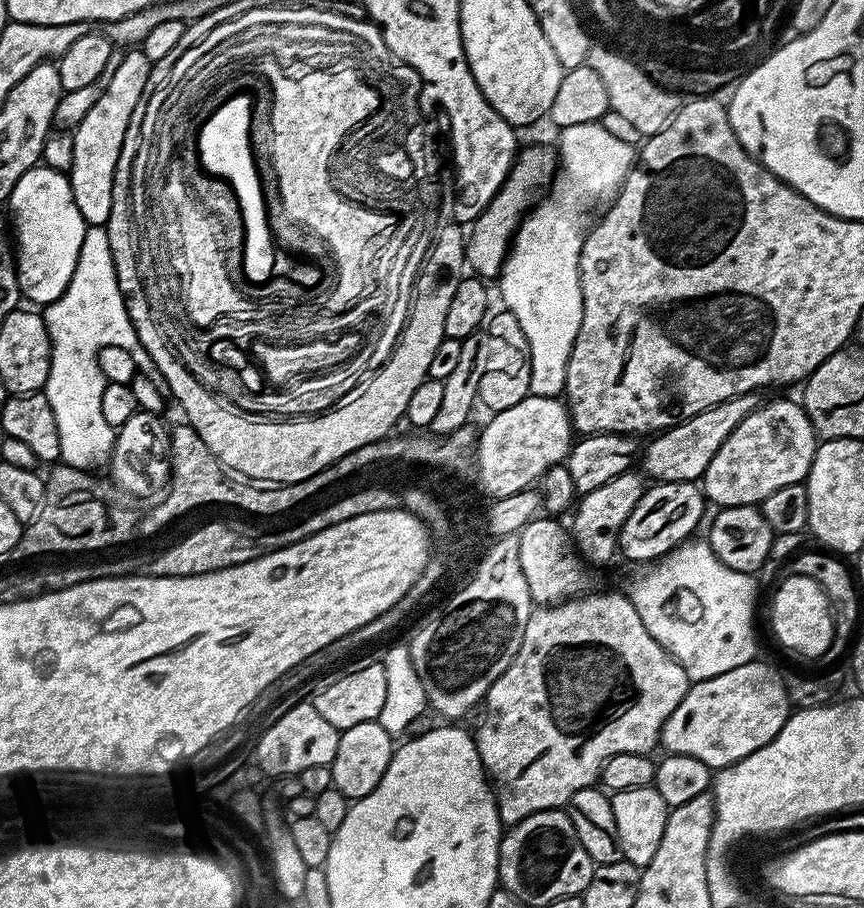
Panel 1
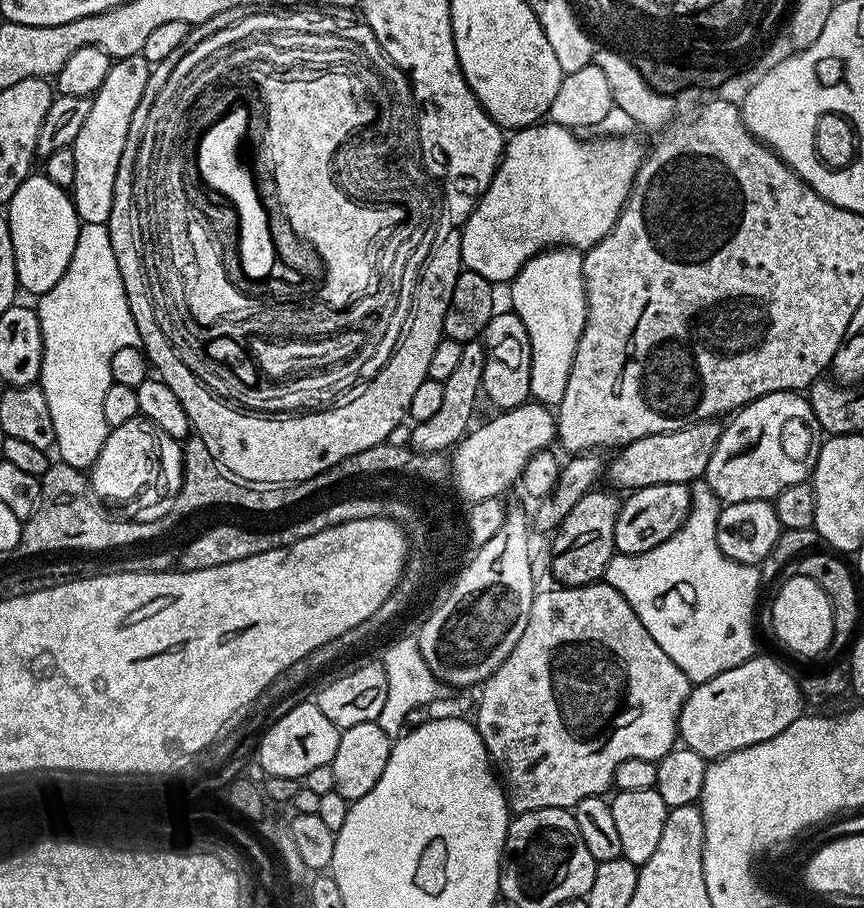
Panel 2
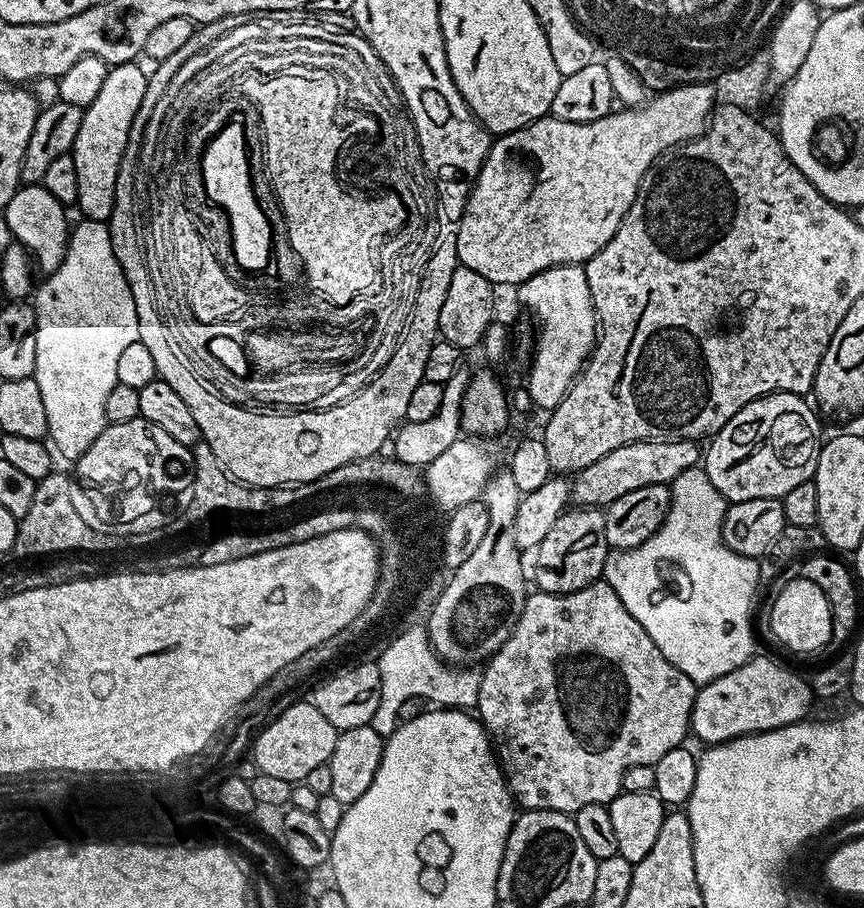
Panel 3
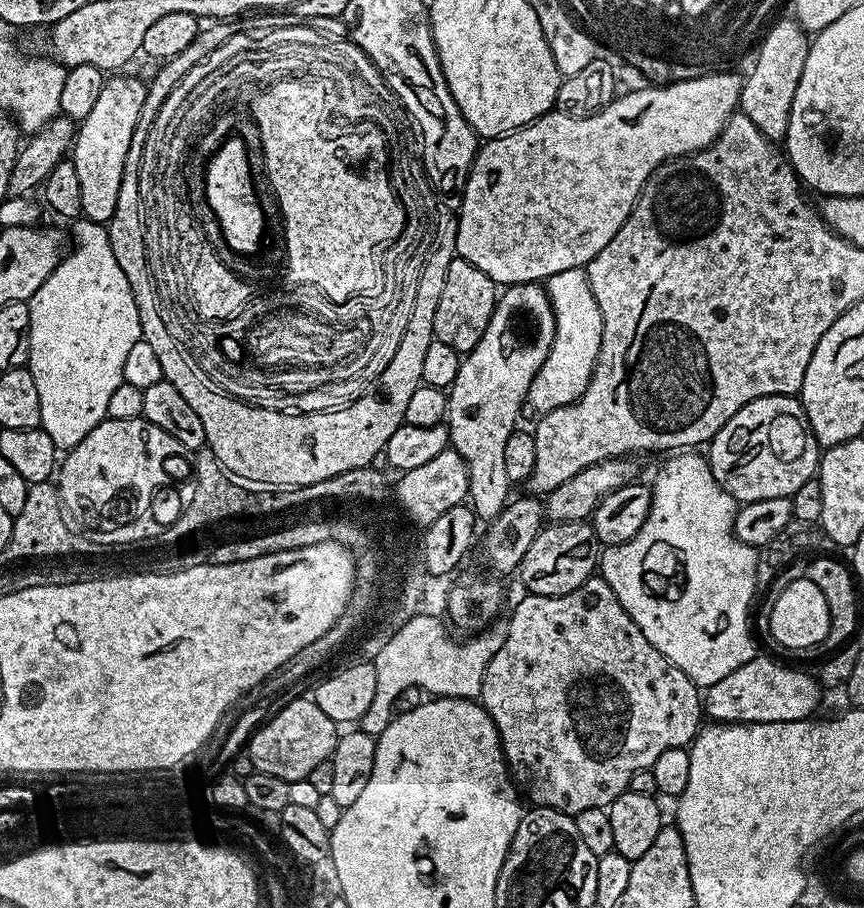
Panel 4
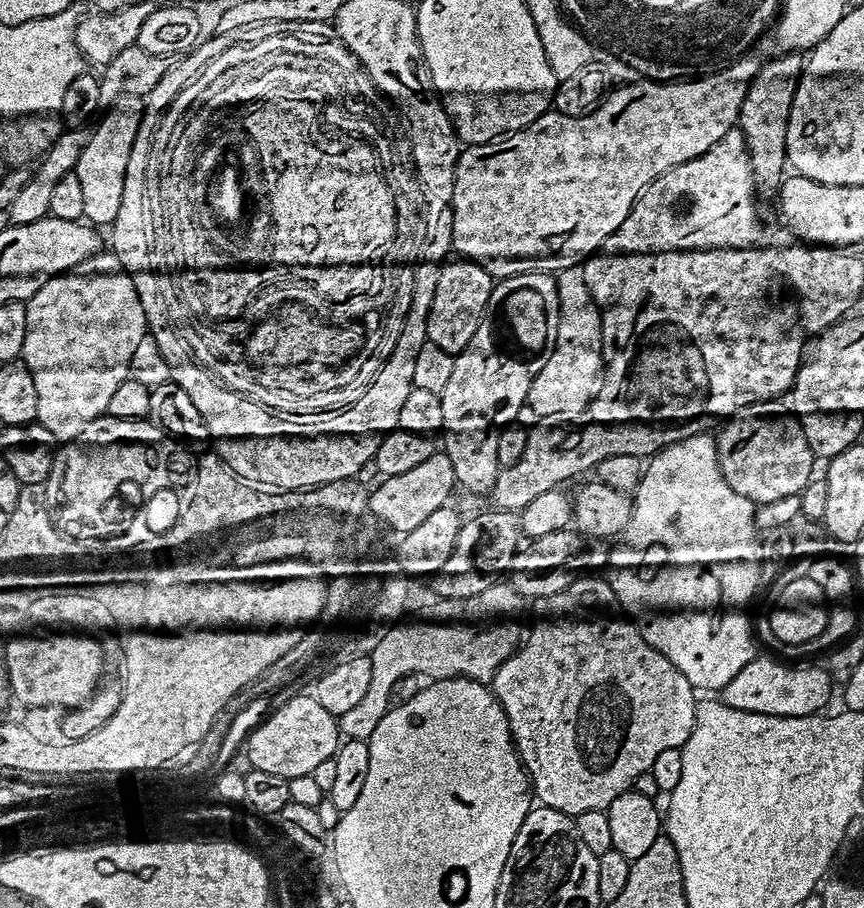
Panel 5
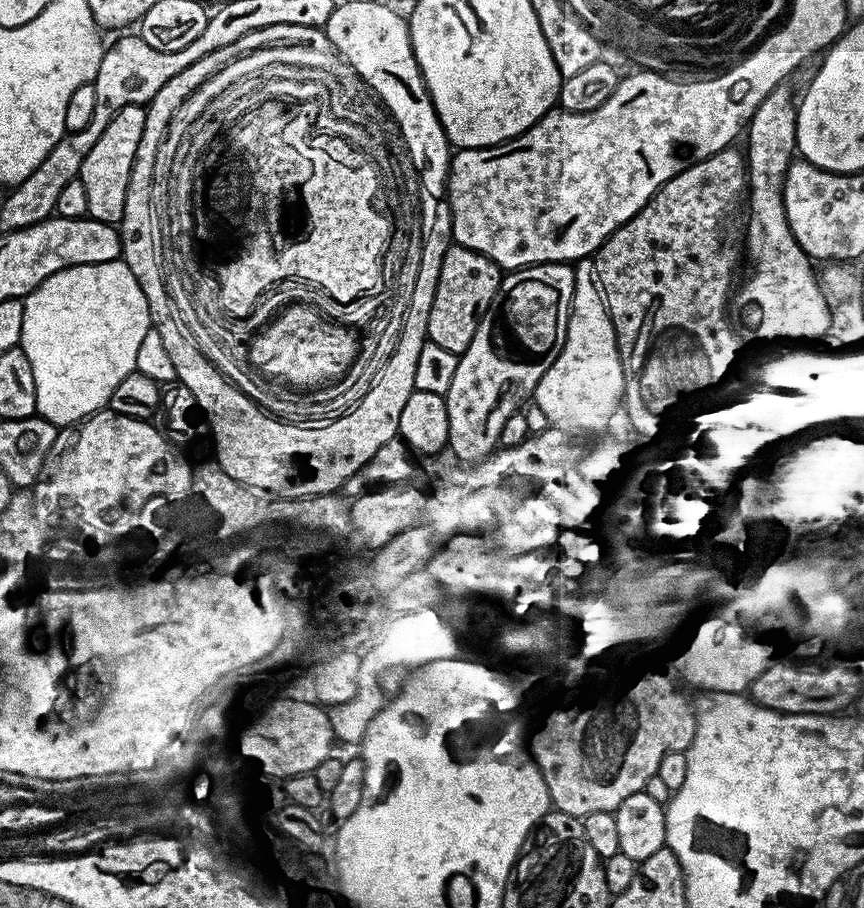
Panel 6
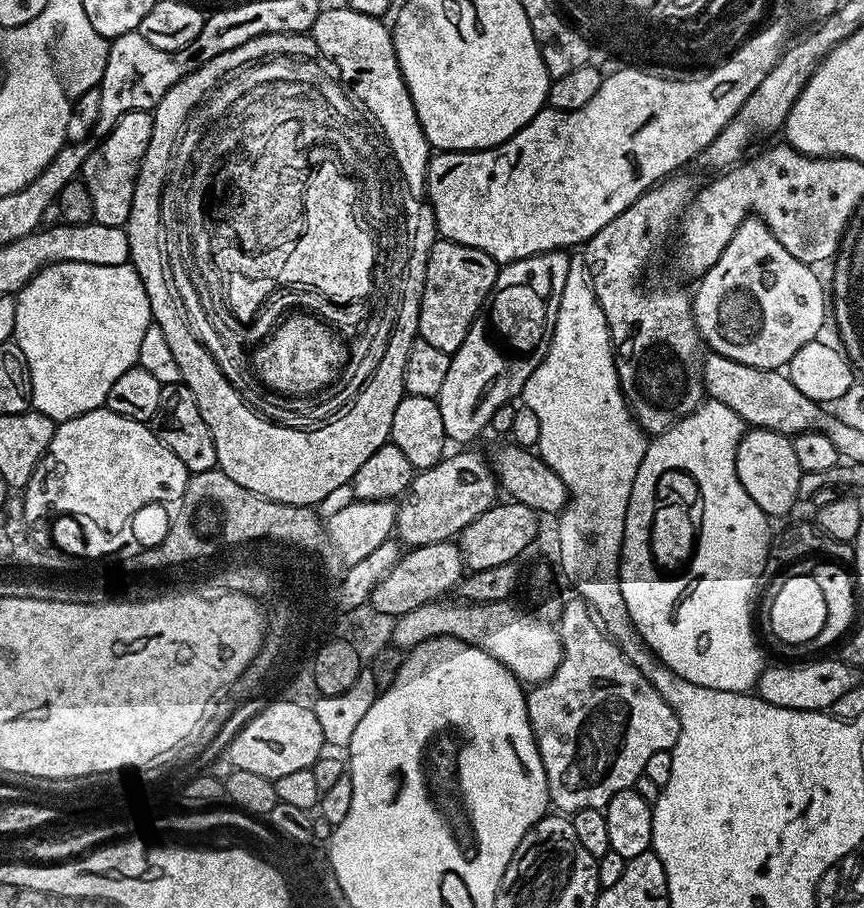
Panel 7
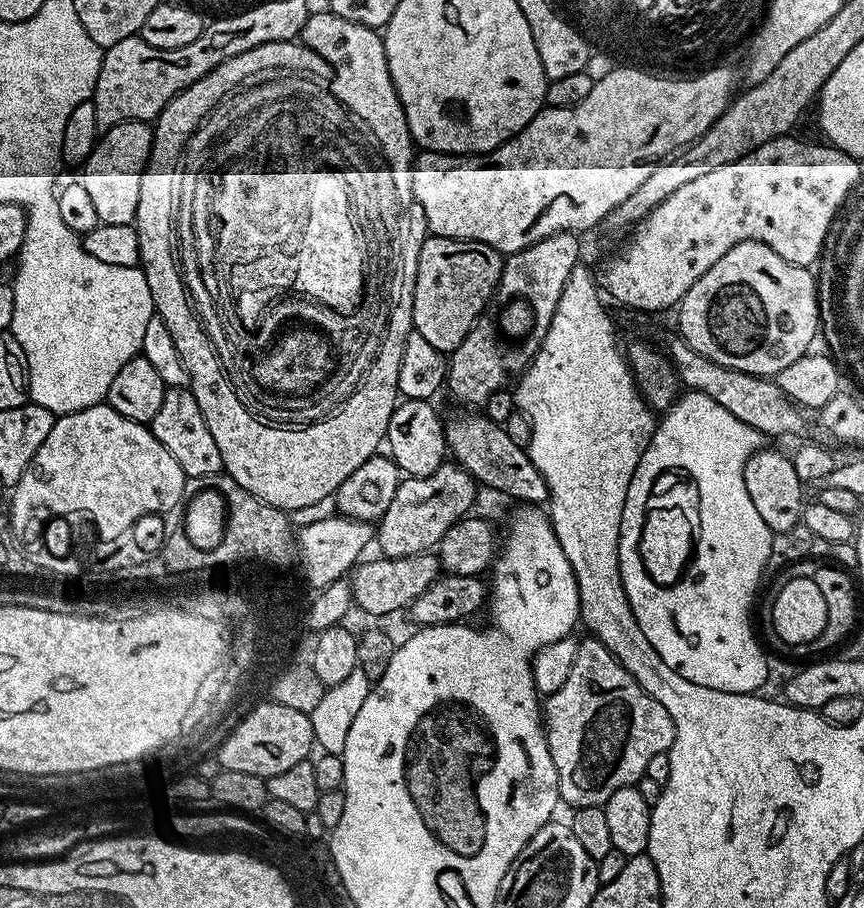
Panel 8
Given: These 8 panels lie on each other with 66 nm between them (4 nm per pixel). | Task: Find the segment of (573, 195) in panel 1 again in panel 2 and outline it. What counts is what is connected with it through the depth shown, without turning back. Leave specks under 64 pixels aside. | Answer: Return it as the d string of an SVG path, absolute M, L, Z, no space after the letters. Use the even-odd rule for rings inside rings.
M567 246L542 252L522 266L510 288L511 311L516 312L525 324L532 348L531 395L545 406L558 406L566 394L570 366L588 317L588 303L584 297L584 257L577 249Z

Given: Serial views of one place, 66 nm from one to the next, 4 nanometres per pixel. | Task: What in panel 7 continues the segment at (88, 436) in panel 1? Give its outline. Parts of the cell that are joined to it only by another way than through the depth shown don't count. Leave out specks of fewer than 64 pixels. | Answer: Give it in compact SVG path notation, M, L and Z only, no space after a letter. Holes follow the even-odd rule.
M58 262L46 266L37 276L33 276L25 288L15 293L18 315L14 322L14 339L16 345L26 354L26 362L30 370L30 382L32 383L32 408L35 411L48 416L57 422L69 420L78 414L86 414L95 408L105 407L110 386L120 375L126 374L126 370L137 367L138 346L142 346L142 334L146 334L148 325L153 323L152 311L146 290L142 286L142 278L132 269L131 263L122 266L94 266L90 262Z

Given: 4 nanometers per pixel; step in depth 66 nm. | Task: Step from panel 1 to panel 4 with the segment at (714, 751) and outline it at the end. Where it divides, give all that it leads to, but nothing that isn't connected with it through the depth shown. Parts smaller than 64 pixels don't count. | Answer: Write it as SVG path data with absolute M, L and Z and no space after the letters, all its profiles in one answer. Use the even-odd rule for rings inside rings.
M764 654L738 666L734 674L726 674L722 682L706 689L702 708L709 721L717 724L757 724L758 722L794 722L807 720L820 704L821 685L811 671L787 668Z

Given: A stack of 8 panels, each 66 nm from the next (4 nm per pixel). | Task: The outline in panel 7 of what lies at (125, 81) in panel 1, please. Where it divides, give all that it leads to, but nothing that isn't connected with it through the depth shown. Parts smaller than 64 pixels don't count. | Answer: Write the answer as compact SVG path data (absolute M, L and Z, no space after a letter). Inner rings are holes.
M147 111L127 112L106 134L104 140L99 141L95 147L89 151L84 160L82 169L82 182L88 188L88 193L92 199L92 219L102 226L118 226L124 228L130 218L130 206L134 198L134 182L140 173L140 163L146 152L146 146L149 142L150 130L152 129L152 117Z

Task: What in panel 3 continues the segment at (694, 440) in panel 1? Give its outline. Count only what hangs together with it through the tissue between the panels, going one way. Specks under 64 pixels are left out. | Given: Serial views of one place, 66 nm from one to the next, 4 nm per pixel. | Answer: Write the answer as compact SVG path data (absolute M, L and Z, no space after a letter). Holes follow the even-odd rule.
M694 440L630 442L626 446L618 446L618 450L610 450L610 454L598 458L598 462L575 473L571 503L581 508L603 510L622 498L622 494L630 494L630 490L642 490L642 486L671 485L678 474L697 467L701 460L701 445Z

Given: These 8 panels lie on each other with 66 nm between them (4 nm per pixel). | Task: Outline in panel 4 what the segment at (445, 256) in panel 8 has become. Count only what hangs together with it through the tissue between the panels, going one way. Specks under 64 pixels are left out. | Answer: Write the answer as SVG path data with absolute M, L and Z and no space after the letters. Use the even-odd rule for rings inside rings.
M453 257L450 269L447 270L445 289L442 290L441 301L434 314L436 340L453 347L461 356L472 352L489 324L497 295L498 286L488 275L465 259Z

